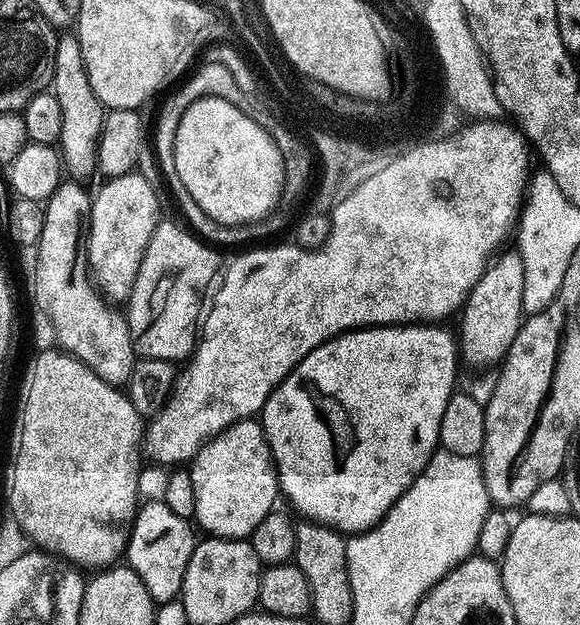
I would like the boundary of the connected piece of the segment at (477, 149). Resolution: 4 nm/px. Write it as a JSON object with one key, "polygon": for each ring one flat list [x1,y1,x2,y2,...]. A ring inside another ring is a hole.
{"polygon":[[474,120,471,126,466,126,463,130,458,130,455,132,447,133,446,137,442,140,436,141,434,144,427,144,422,146,422,150,413,150,412,153,406,154,406,158,401,160,395,160,394,166,389,166,387,170,382,170,382,174,378,174,378,178,370,178,370,182,365,182,362,185,362,190,357,190,352,196,348,196,343,199,337,206,332,210,329,215,330,219,330,235,328,240,320,247,318,250,302,250,299,246,293,244,287,244,287,246,268,246,272,244,266,244,262,247,263,250,252,250,256,248,250,248,246,251,247,254,242,254,230,267,225,267,224,273,221,275,220,281,217,283,216,289,213,291,214,303,209,303,208,309,205,311,204,317,200,322,200,337,194,347,194,353,190,355,188,361,185,363,186,371,179,373,177,375,176,381,174,383,174,389,170,391,170,397,166,400,166,405,154,415,153,418,149,419,148,425,144,430,144,450,147,455,150,454,158,462,163,462,166,468,174,468,179,464,186,464,193,459,194,455,197,454,200,447,203,446,207,440,210,438,215,438,221,430,226,430,232,424,237,422,245,422,247,420,253,419,255,416,261,415,264,404,268,400,268,396,274,391,278,385,281,384,288,377,289,374,293,372,296,368,296,364,300,364,300,360,304,360,304,356,308,356,308,352,312,352,320,344,324,344,330,338,336,338,340,334,346,333,348,330,361,330,367,326,409,326,411,324,438,324,443,320,441,318,446,318,449,314,457,315,461,311,466,298,472,292,474,285,480,280,480,276,485,272,486,267,490,265,492,259,503,249,502,245,506,242,506,237,513,235,515,233,516,227,518,225,520,215,522,213,522,207,524,205,524,199,528,193,528,187,530,185,530,179,532,177,532,169,530,170,530,156,532,157,532,146,530,142,527,141,525,135,520,131,517,125,511,124,509,121,498,122,502,120]]}

